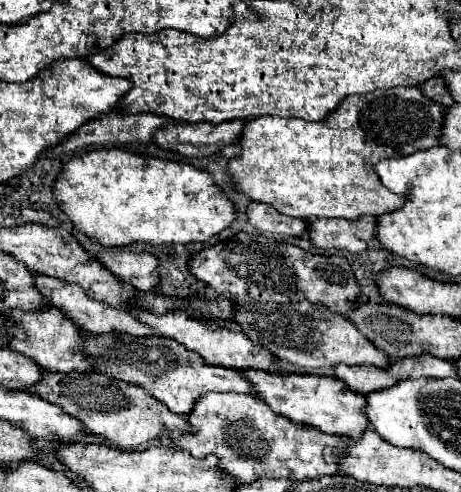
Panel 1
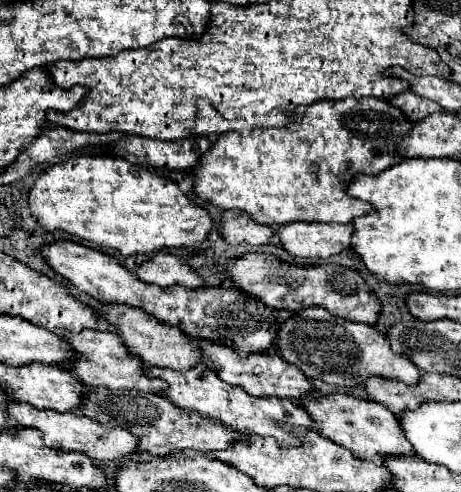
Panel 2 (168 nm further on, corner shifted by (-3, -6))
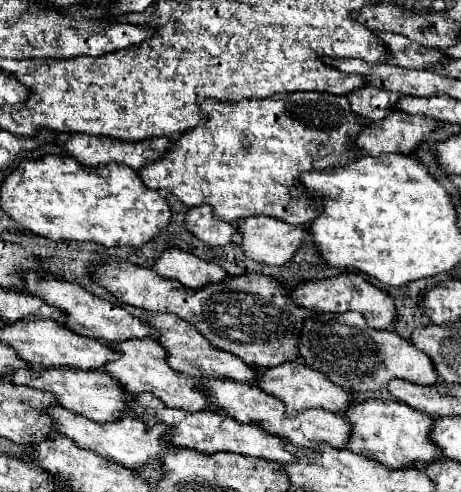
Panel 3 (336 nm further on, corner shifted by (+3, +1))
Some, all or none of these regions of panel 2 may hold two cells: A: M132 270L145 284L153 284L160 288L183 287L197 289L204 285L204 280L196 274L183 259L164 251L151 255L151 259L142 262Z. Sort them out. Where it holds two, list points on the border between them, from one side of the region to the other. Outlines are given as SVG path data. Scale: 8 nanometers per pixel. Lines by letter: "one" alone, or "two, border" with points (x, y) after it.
A: one

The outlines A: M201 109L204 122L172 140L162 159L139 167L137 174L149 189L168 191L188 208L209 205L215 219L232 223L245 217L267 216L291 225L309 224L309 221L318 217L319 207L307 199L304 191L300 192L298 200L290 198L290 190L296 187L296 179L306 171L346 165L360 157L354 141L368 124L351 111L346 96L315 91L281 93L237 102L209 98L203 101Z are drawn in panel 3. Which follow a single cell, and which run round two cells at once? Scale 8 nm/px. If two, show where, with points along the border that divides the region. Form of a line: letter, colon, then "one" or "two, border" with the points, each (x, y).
A: one

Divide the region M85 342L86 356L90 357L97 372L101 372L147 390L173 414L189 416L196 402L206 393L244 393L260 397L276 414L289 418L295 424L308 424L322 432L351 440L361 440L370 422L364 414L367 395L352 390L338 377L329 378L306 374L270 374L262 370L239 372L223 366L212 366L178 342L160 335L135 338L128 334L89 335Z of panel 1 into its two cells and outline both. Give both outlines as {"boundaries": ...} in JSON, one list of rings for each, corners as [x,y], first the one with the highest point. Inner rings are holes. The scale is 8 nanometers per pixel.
{"boundaries":[[[[128,334],[89,335],[85,342],[86,356],[90,357],[97,372],[101,372],[147,390],[173,414],[189,416],[196,402],[206,393],[244,393],[257,397],[250,380],[242,372],[223,366],[212,366],[178,342],[160,335],[135,338]]],[[[248,370],[242,372],[260,397],[276,414],[289,418],[295,424],[308,424],[322,432],[351,440],[361,440],[370,422],[364,414],[367,395],[352,390],[347,383],[338,377],[329,378],[316,375],[315,372],[306,374],[270,374],[262,370]]]]}

